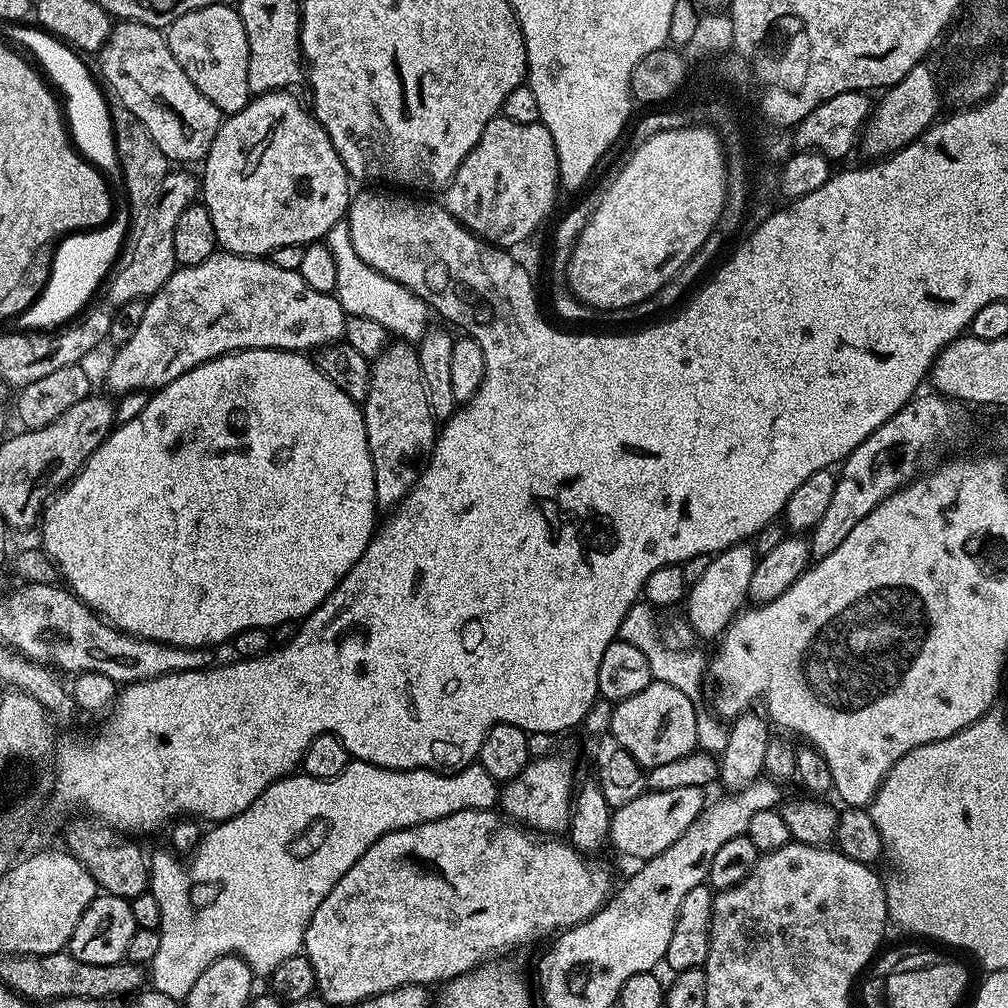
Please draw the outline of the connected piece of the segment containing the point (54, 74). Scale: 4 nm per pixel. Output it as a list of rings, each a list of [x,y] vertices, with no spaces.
[[[24,26],[9,27],[12,29],[9,30],[9,38],[7,37],[7,39],[9,41],[17,40],[21,44],[21,46],[19,45],[21,49],[29,48],[36,55],[37,61],[35,60],[35,63],[43,69],[47,79],[58,89],[59,95],[62,97],[62,108],[66,113],[68,130],[73,144],[76,145],[77,152],[89,164],[100,169],[101,173],[119,173],[121,171],[120,160],[116,152],[116,136],[112,128],[111,115],[108,112],[107,102],[104,101],[100,88],[95,84],[91,74],[88,72],[85,61],[69,45],[65,44],[63,40],[49,36],[47,32],[39,27],[20,27]]]

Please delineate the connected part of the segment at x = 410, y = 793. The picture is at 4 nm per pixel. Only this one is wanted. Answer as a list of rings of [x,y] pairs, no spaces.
[[[352,760],[341,773],[329,780],[319,780],[305,774],[293,774],[284,776],[281,780],[275,780],[267,790],[262,794],[258,794],[258,798],[254,798],[254,802],[249,808],[242,810],[242,814],[209,827],[212,829],[209,832],[207,829],[201,835],[200,844],[196,851],[191,853],[189,860],[192,861],[189,864],[183,864],[180,861],[183,859],[171,850],[151,853],[148,886],[154,894],[154,899],[158,901],[158,907],[162,909],[162,922],[158,929],[160,933],[158,954],[154,954],[150,965],[151,991],[161,992],[170,997],[171,1000],[183,1002],[186,994],[190,994],[194,982],[198,982],[202,970],[206,970],[206,966],[210,966],[210,962],[214,962],[223,956],[238,955],[247,962],[250,970],[257,977],[267,978],[271,976],[274,966],[279,966],[282,962],[286,962],[286,958],[301,955],[306,926],[310,926],[310,918],[314,918],[314,910],[318,910],[318,906],[322,906],[322,898],[326,898],[326,894],[330,894],[330,890],[334,890],[334,886],[342,878],[342,874],[346,874],[346,870],[350,870],[350,866],[354,866],[354,862],[358,862],[358,858],[362,858],[362,854],[366,854],[366,850],[370,850],[370,846],[374,846],[374,842],[378,842],[378,838],[382,838],[387,832],[413,828],[422,822],[446,818],[458,810],[466,810],[467,808],[492,810],[497,807],[497,804],[498,781],[490,774],[486,774],[486,770],[478,762],[460,772],[449,774],[447,772],[427,772],[425,768],[410,768],[407,770],[379,768],[361,760]]]

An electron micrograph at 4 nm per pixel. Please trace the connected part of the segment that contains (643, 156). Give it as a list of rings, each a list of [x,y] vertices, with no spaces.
[[[689,126],[680,129],[666,130],[664,133],[656,133],[654,138],[649,138],[642,146],[631,150],[630,158],[624,164],[624,169],[616,176],[616,181],[604,188],[598,210],[586,223],[586,228],[582,230],[581,236],[574,246],[573,254],[570,256],[568,266],[568,285],[572,289],[572,294],[584,304],[589,304],[592,308],[612,312],[615,308],[625,308],[631,310],[643,300],[649,299],[659,288],[670,282],[686,262],[690,262],[694,254],[706,238],[710,237],[716,228],[716,223],[723,213],[724,204],[727,202],[727,170],[725,168],[725,152],[722,140],[711,127],[698,128],[699,126]]]

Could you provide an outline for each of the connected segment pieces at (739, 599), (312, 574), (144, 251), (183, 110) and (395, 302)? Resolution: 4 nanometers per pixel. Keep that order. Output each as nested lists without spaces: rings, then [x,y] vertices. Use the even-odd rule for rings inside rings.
[[[748,542],[735,544],[712,556],[710,566],[702,573],[702,578],[690,585],[686,593],[686,619],[697,637],[704,639],[705,636],[706,639],[715,641],[724,635],[725,629],[745,607],[750,590],[750,577],[754,574],[757,559],[755,547]]]
[[[247,348],[241,352],[228,352],[225,356],[207,360],[205,364],[194,366],[186,374],[174,378],[174,382],[170,382],[155,394],[149,395],[148,405],[146,410],[142,410],[142,414],[130,418],[130,422],[125,424],[116,424],[108,433],[107,438],[98,446],[98,450],[94,450],[94,454],[90,454],[90,458],[83,464],[80,471],[68,481],[63,490],[57,491],[43,508],[38,544],[44,555],[56,565],[68,591],[76,595],[97,616],[103,616],[112,627],[120,632],[140,636],[144,640],[153,640],[159,644],[173,644],[176,648],[212,648],[217,646],[216,644],[226,643],[231,636],[236,636],[239,632],[248,632],[251,628],[271,630],[282,622],[303,621],[305,616],[311,614],[330,595],[334,586],[338,586],[338,582],[342,582],[342,578],[346,578],[346,574],[352,569],[354,562],[358,562],[358,558],[362,558],[366,546],[371,542],[372,535],[378,527],[378,516],[376,520],[378,505],[374,486],[374,462],[370,458],[366,422],[361,405],[357,401],[351,400],[337,384],[330,382],[330,378],[326,378],[326,374],[322,374],[322,370],[317,368],[309,357],[308,360],[306,357],[307,355],[299,352],[284,352],[281,348]]]
[[[169,171],[161,186],[154,193],[154,198],[147,206],[143,215],[131,221],[124,246],[120,249],[114,265],[114,275],[108,288],[108,300],[113,309],[118,309],[131,300],[147,301],[162,286],[166,286],[168,279],[177,270],[176,255],[174,254],[174,230],[178,218],[182,218],[190,205],[197,203],[202,192],[202,184],[188,172]],[[116,276],[116,277],[115,277]]]
[[[137,20],[113,23],[112,33],[100,47],[98,59],[102,72],[112,85],[115,85],[116,93],[122,98],[123,105],[138,118],[138,122],[142,122],[159,149],[168,156],[169,161],[203,161],[220,129],[222,113],[218,106],[214,106],[214,102],[206,98],[206,94],[202,94],[202,90],[198,90],[198,86],[194,86],[194,82],[190,82],[190,78],[186,78],[182,66],[174,62],[174,54],[170,54],[168,37],[161,29],[151,28]]]
[[[347,223],[335,224],[327,234],[326,243],[330,254],[334,254],[334,266],[338,269],[338,282],[334,293],[336,301],[344,307],[348,316],[358,318],[374,318],[374,322],[382,322],[382,326],[393,337],[404,342],[418,342],[430,327],[430,309],[428,304],[418,298],[406,286],[378,274],[362,258],[358,258],[354,250],[354,242],[350,242],[350,230]]]

